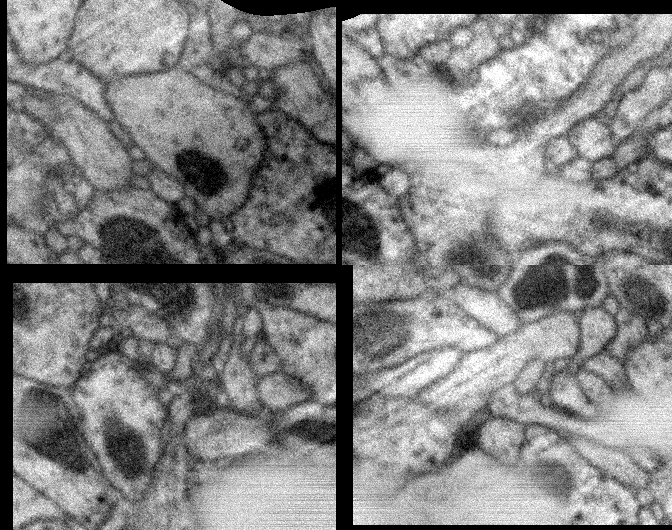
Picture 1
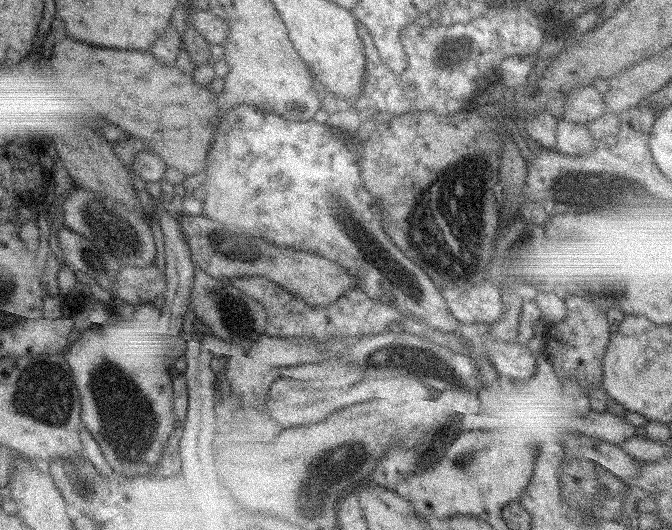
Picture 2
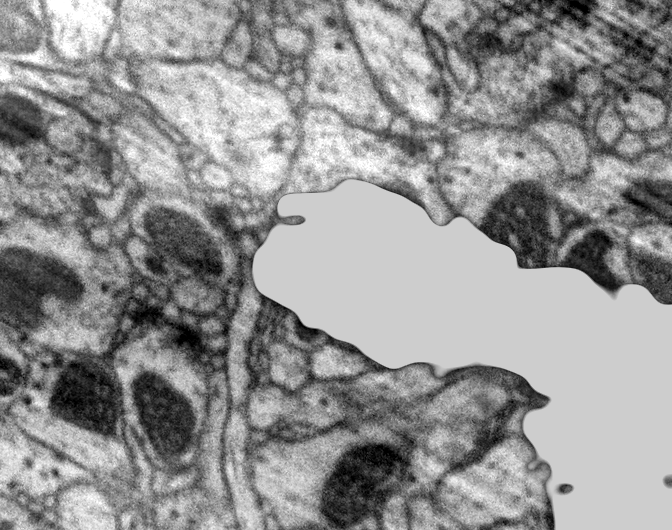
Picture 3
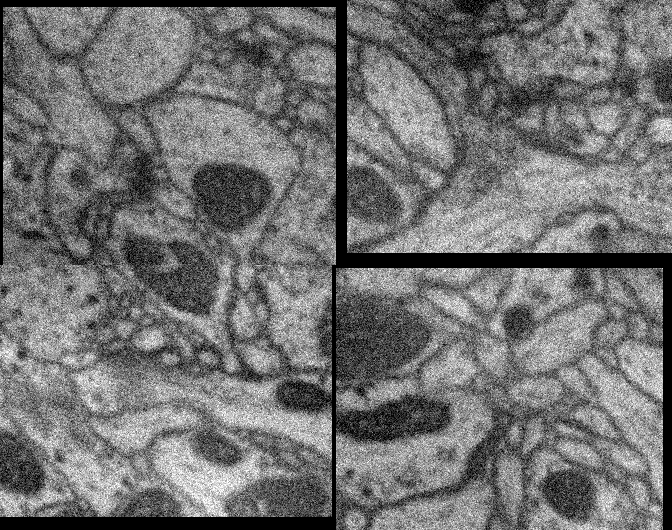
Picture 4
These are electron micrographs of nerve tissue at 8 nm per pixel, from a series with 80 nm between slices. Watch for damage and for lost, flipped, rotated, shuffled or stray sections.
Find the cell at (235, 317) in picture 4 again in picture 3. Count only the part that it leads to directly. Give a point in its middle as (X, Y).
(288, 369)

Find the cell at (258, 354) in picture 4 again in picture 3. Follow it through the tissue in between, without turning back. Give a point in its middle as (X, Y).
(330, 363)

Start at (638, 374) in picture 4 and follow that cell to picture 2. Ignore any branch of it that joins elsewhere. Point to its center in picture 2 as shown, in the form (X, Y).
(668, 372)

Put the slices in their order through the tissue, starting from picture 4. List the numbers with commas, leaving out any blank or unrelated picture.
4, 1, 3, 2

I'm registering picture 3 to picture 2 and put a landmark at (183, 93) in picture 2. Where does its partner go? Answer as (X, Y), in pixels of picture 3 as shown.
(253, 104)

